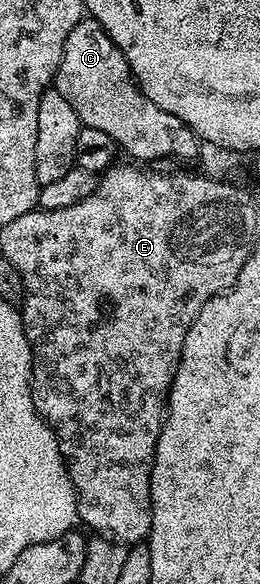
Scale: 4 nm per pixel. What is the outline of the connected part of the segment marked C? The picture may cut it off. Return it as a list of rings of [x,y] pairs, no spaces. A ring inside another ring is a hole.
[[[84,18],[69,30],[53,87],[69,106],[73,106],[73,110],[77,110],[82,127],[109,134],[124,153],[132,156],[128,156],[132,161],[163,160],[166,156],[191,160],[199,152],[201,141],[192,128],[185,126],[181,118],[149,102],[135,83],[125,54],[109,38],[101,22]]]

